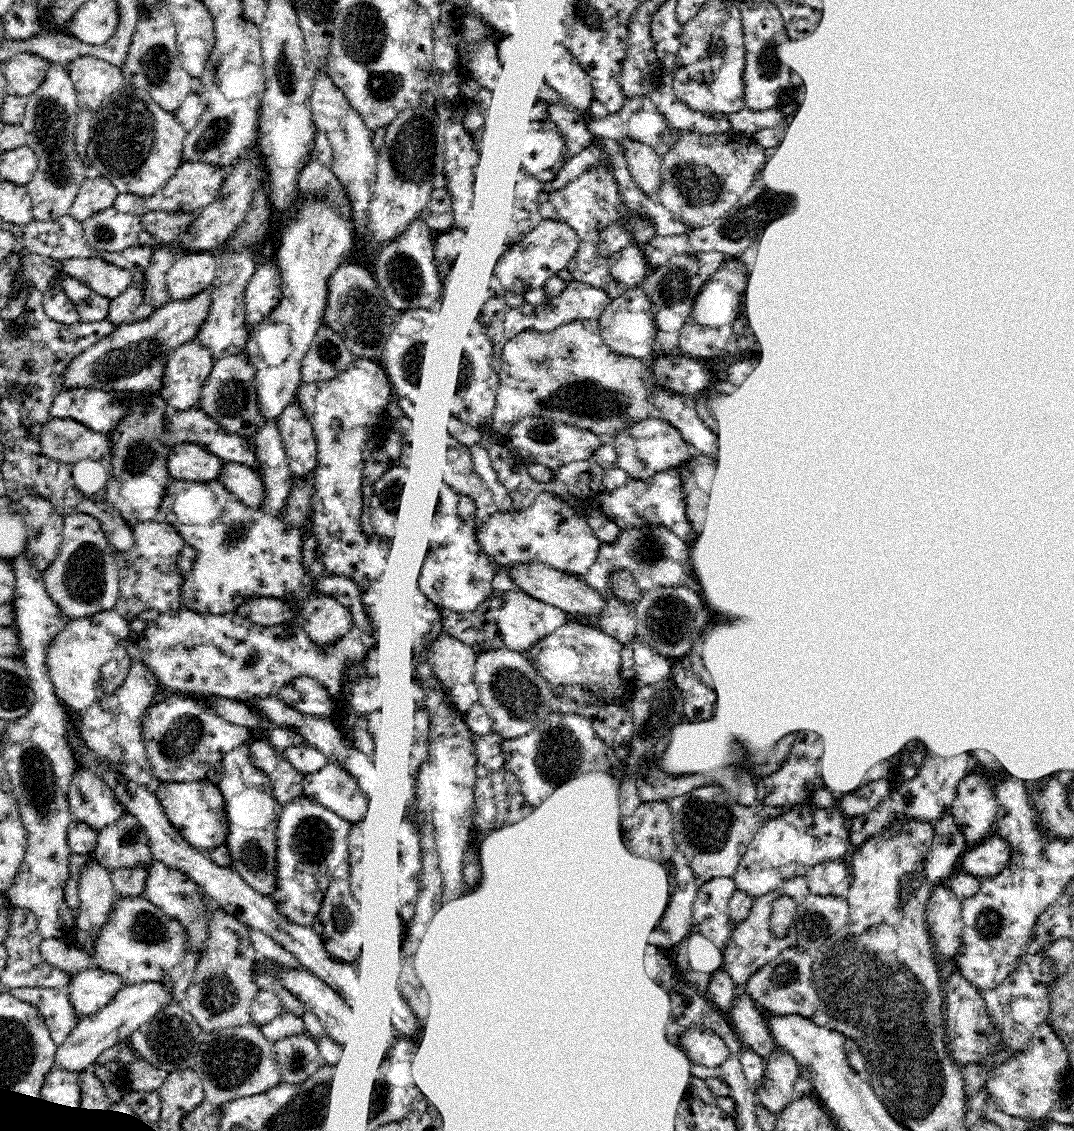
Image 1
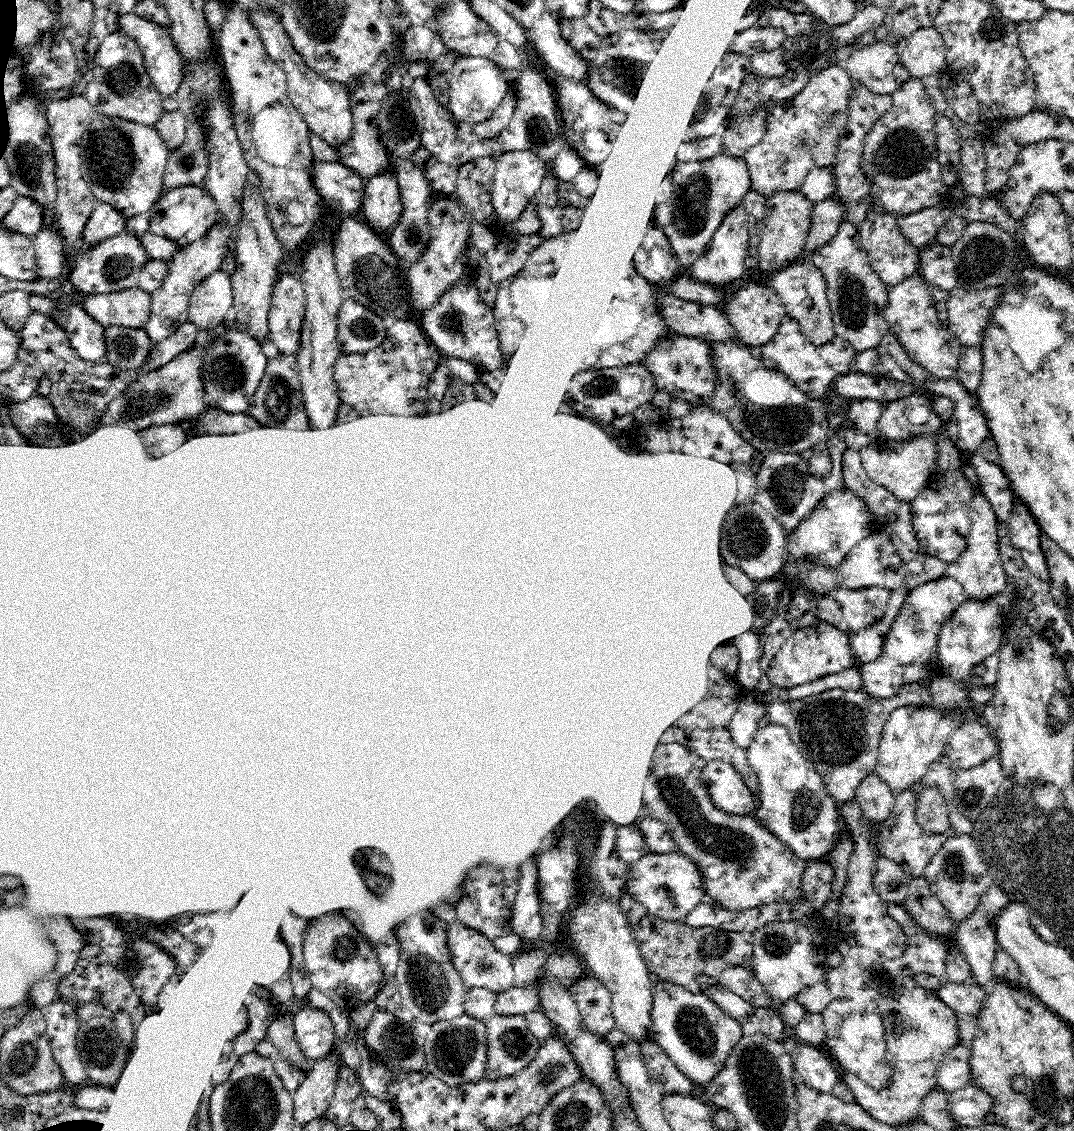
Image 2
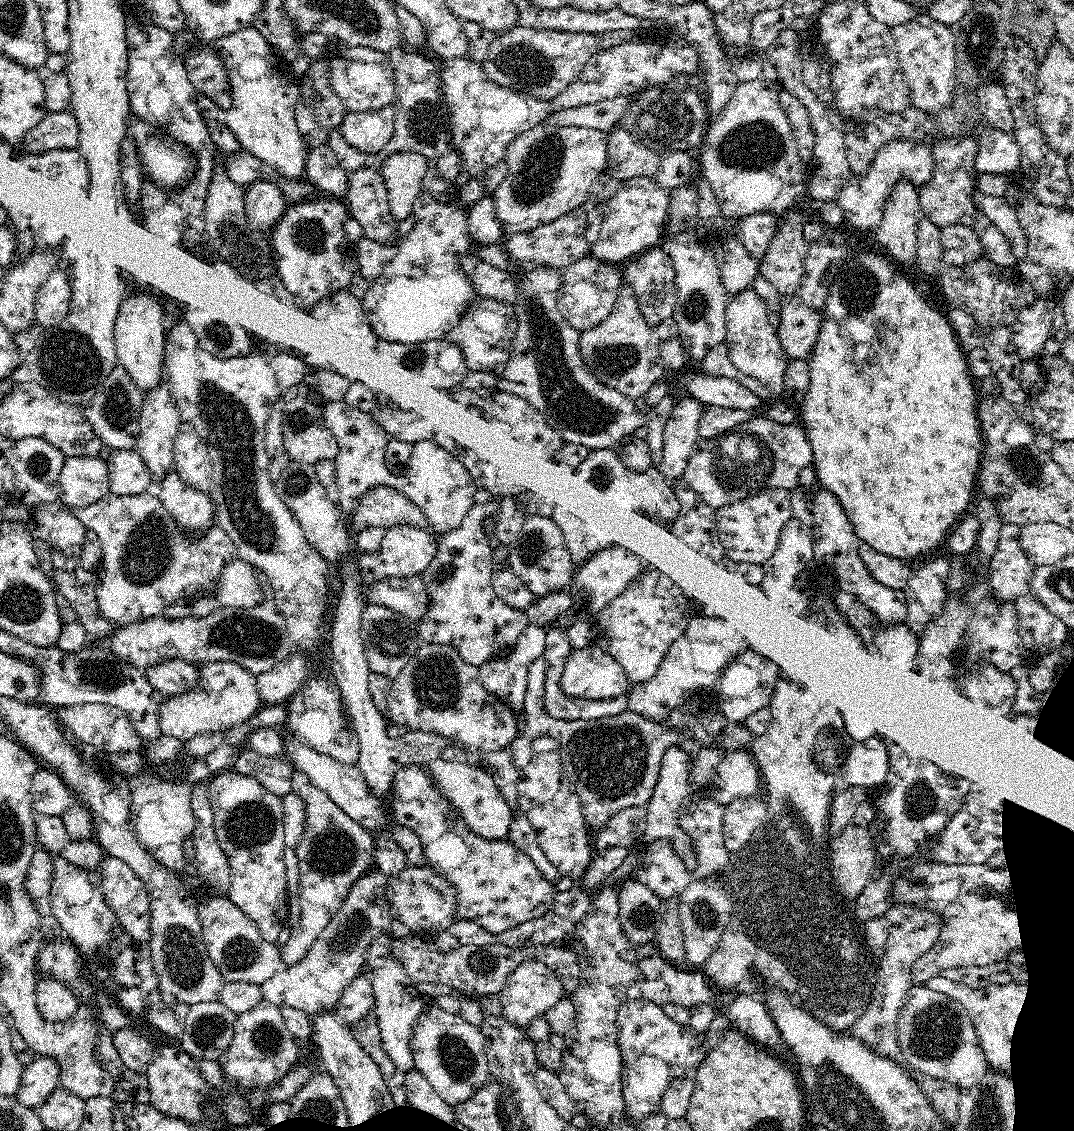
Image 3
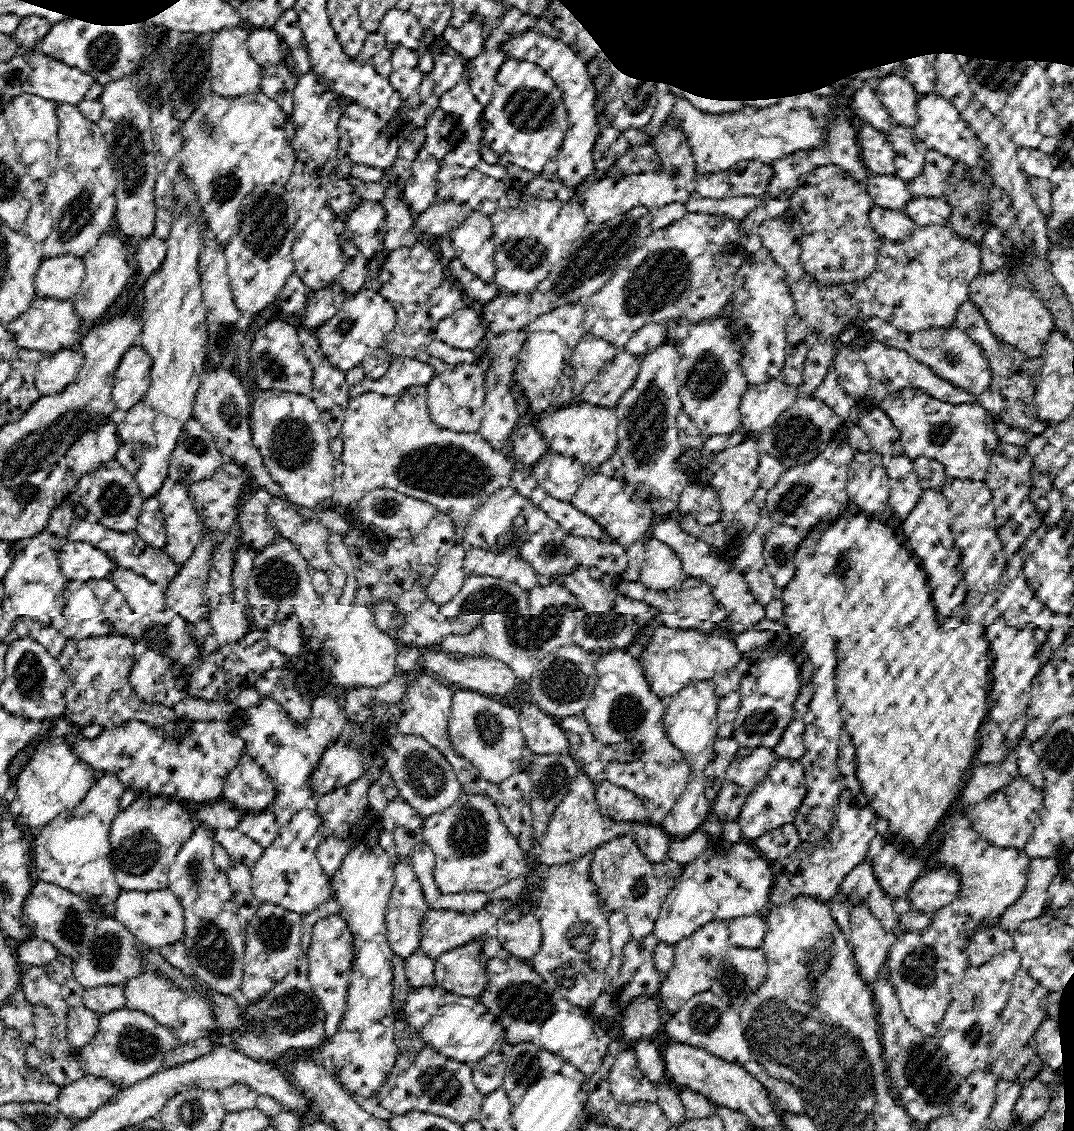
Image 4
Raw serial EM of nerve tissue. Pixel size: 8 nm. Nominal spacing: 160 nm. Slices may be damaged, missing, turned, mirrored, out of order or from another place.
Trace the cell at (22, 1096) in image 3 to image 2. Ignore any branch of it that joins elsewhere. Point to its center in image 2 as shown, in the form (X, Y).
(317, 1089)

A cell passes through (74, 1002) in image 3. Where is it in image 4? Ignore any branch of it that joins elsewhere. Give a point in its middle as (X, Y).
(77, 1101)

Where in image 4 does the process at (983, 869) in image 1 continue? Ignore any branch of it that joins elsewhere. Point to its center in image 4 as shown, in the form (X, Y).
(938, 888)

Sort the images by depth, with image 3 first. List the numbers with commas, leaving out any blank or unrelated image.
3, 2, 1, 4

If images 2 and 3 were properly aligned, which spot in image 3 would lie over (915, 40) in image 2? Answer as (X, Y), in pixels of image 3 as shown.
(789, 31)

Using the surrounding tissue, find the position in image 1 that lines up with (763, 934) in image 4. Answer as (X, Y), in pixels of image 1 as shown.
(839, 884)

